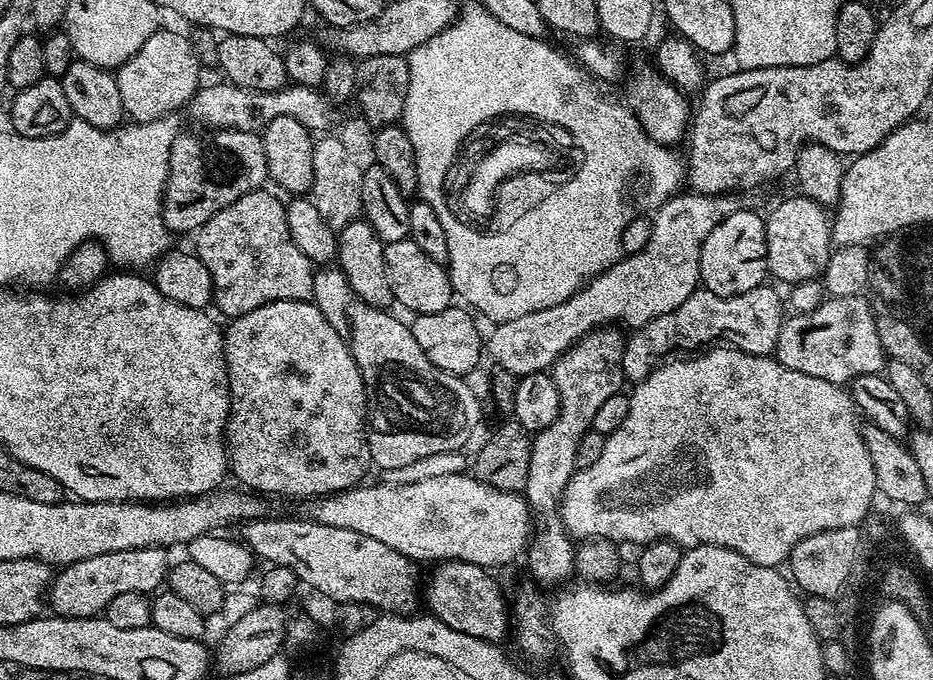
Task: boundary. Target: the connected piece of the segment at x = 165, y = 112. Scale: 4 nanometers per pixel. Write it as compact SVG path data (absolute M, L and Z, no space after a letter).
M157 30L142 42L138 54L134 54L121 68L115 69L118 94L122 98L124 115L137 124L163 120L179 113L192 101L192 95L201 87L200 60L192 44L180 32Z

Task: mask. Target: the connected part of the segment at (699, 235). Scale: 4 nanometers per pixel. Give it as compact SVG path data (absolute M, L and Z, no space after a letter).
M691 190L685 191L685 196L681 194L673 194L663 201L664 204L657 210L656 216L651 217L652 221L652 233L650 234L650 242L646 242L646 246L642 246L642 250L637 252L627 253L623 258L616 261L616 263L610 265L606 271L600 273L598 276L593 276L584 287L579 288L570 298L566 298L566 302L558 302L558 306L550 306L546 310L534 310L534 314L522 314L522 318L514 318L513 320L501 320L495 325L496 328L492 333L487 333L486 336L486 352L492 355L492 364L502 370L510 370L510 374L522 377L526 374L534 374L535 372L543 372L551 369L552 365L556 363L556 360L566 351L572 344L578 343L583 336L588 332L595 332L598 328L605 326L623 326L628 330L635 330L641 328L646 322L650 322L654 318L658 318L662 314L668 314L675 308L680 306L686 298L690 298L690 294L694 294L700 284L700 259L702 258L702 246L706 242L706 238L710 234L710 230L714 230L714 226L718 226L718 222L722 222L730 214L735 212L742 212L745 210L752 210L757 207L756 200L751 191L741 190L738 192L722 192L719 196L705 196L702 192L694 192Z

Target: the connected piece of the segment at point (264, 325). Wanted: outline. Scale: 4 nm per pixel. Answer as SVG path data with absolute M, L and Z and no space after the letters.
M279 300L266 306L258 306L258 310L250 310L246 314L235 317L228 329L222 332L224 338L224 371L226 373L226 427L224 439L228 449L228 461L231 475L241 480L245 489L256 494L269 492L272 496L331 496L337 492L345 492L348 488L357 487L365 479L364 471L370 468L370 450L368 449L368 430L366 413L368 399L364 393L362 374L342 338L322 318L322 310L306 300Z

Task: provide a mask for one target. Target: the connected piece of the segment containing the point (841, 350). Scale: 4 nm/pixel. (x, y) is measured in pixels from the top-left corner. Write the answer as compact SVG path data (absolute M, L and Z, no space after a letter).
M863 295L826 298L818 310L792 314L785 319L774 359L790 370L822 378L831 384L847 385L856 376L874 374L885 367L886 355L876 329L876 316Z

